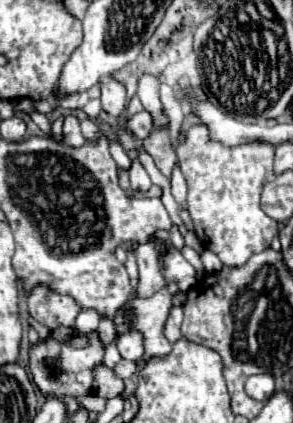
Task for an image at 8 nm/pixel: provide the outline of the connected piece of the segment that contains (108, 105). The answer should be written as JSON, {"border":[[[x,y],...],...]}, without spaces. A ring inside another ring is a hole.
{"border":[[[104,78],[100,100],[102,100],[104,112],[108,112],[112,116],[120,116],[126,110],[126,88],[112,78]]]}

